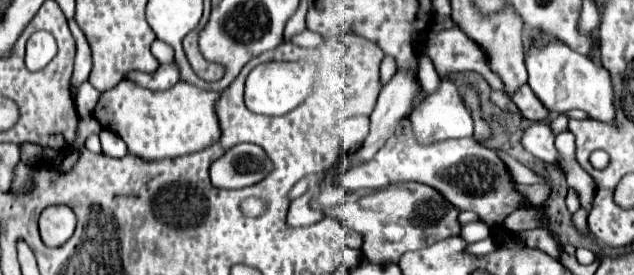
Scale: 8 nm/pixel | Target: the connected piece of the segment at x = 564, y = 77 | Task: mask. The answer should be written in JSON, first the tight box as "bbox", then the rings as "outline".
{"bbox":[524,37,614,123],"outline":[[[528,37],[528,51],[524,63],[528,69],[528,85],[540,103],[552,113],[566,113],[570,109],[582,109],[592,119],[612,123],[614,121],[614,91],[610,83],[610,73],[592,59],[568,49],[562,41],[548,41],[544,47],[536,47],[536,37]]]}

